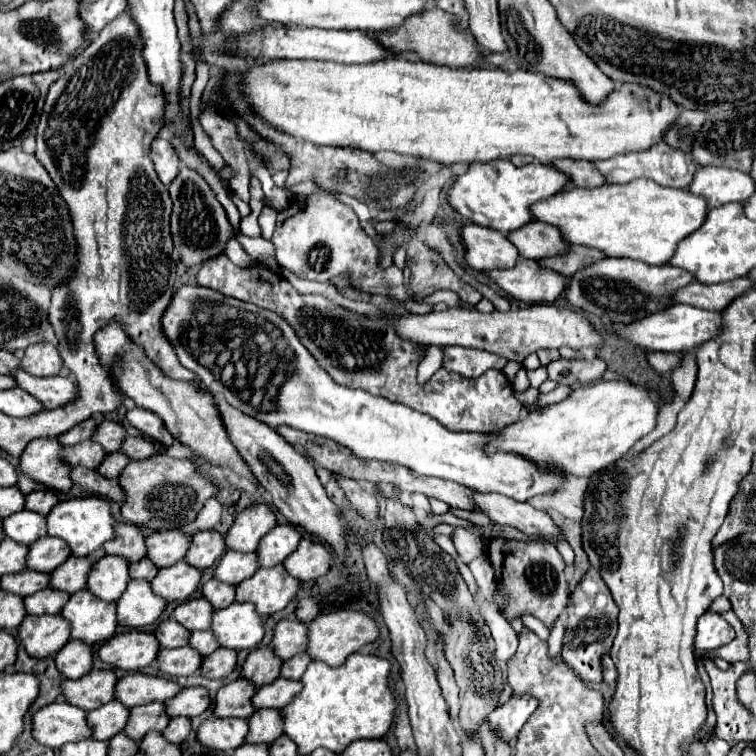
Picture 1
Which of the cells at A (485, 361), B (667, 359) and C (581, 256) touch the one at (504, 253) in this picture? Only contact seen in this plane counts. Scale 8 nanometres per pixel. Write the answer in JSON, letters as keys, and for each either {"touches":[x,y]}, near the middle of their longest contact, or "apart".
{"A":"apart","B":"apart","C":"apart"}

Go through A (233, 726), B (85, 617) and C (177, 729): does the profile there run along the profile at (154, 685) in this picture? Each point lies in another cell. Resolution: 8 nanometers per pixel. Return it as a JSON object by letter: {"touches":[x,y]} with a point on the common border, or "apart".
{"A":"apart","B":"apart","C":"apart"}

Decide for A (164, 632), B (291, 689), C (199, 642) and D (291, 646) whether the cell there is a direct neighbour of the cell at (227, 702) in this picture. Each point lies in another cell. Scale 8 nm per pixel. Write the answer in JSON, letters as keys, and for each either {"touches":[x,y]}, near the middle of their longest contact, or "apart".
{"A":"apart","B":{"touches":[252,698]},"C":"apart","D":"apart"}

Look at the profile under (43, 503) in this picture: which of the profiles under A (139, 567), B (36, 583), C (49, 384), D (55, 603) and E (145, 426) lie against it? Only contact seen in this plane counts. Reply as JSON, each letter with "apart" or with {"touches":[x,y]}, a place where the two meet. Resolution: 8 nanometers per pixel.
{"A":"apart","B":"apart","C":"apart","D":"apart","E":"apart"}

